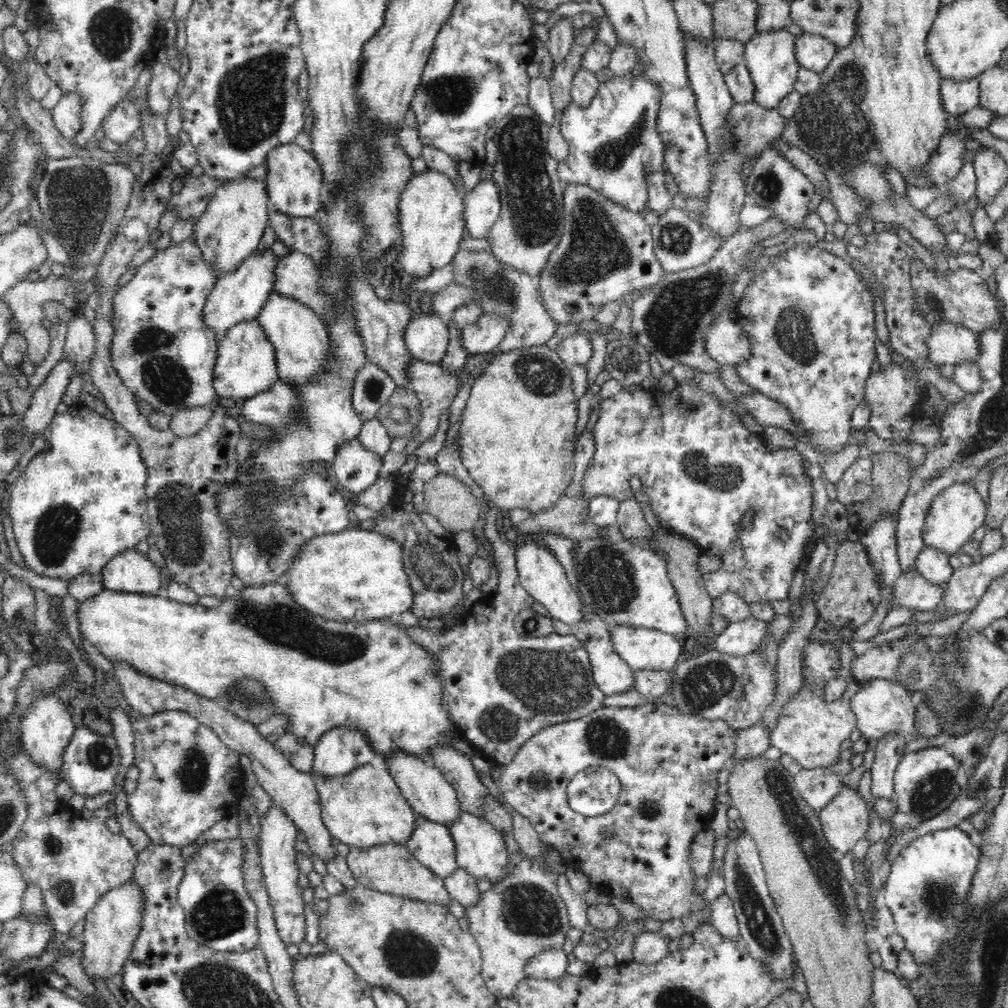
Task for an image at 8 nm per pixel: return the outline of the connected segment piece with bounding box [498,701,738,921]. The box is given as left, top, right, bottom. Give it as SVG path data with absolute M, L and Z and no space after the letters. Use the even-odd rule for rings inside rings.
M648 701L643 705L635 707L602 707L589 715L583 716L578 720L570 720L560 724L553 724L552 726L542 728L526 744L520 746L520 750L516 752L514 760L502 767L503 774L499 779L499 787L503 793L506 803L513 808L514 811L528 818L532 826L537 831L539 839L545 846L551 847L560 853L564 863L567 866L578 868L592 883L592 888L598 889L600 893L606 894L610 897L617 896L622 900L630 900L644 910L644 914L654 920L667 921L670 919L680 918L684 920L684 916L689 914L697 914L698 919L704 912L704 896L696 883L695 875L690 865L690 856L692 854L692 843L694 837L700 832L708 828L713 821L714 802L716 802L716 795L719 783L717 781L717 774L725 768L728 761L734 756L735 742L738 731L732 728L724 720L716 719L710 720L706 718L698 718L697 716L686 716L682 714L677 708L669 706L667 702L652 702ZM589 767L603 767L614 772L614 775L620 780L622 784L618 802L616 806L600 816L583 816L582 814L574 813L570 809L568 803L567 788L572 781L572 778ZM609 830L612 835L604 835L604 832Z

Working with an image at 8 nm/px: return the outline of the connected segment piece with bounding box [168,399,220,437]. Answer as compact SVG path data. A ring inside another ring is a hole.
M215 399L210 405L177 411L168 423L168 428L180 437L194 436L206 427L218 406L220 406L220 402Z

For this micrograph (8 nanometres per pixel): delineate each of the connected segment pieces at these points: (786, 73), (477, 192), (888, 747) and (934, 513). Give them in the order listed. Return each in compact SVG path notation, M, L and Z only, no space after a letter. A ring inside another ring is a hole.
M783 27L778 32L756 33L745 43L743 55L755 86L751 100L754 104L759 104L766 110L772 110L778 106L782 98L786 98L794 91L797 73L801 68L795 55L795 38L796 36L788 33Z
M488 179L464 196L464 222L472 238L487 238L501 211L501 198L497 184Z
M900 733L882 735L878 739L876 756L871 768L874 797L894 799L894 776L907 748L908 741Z
M965 482L950 485L931 500L930 508L923 520L924 545L950 554L960 550L971 540L976 529L985 524L986 509L987 504L984 503L974 485Z

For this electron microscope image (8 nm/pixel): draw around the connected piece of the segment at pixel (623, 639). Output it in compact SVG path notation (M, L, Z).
M609 625L614 650L634 670L671 670L685 656L687 642L651 628Z

